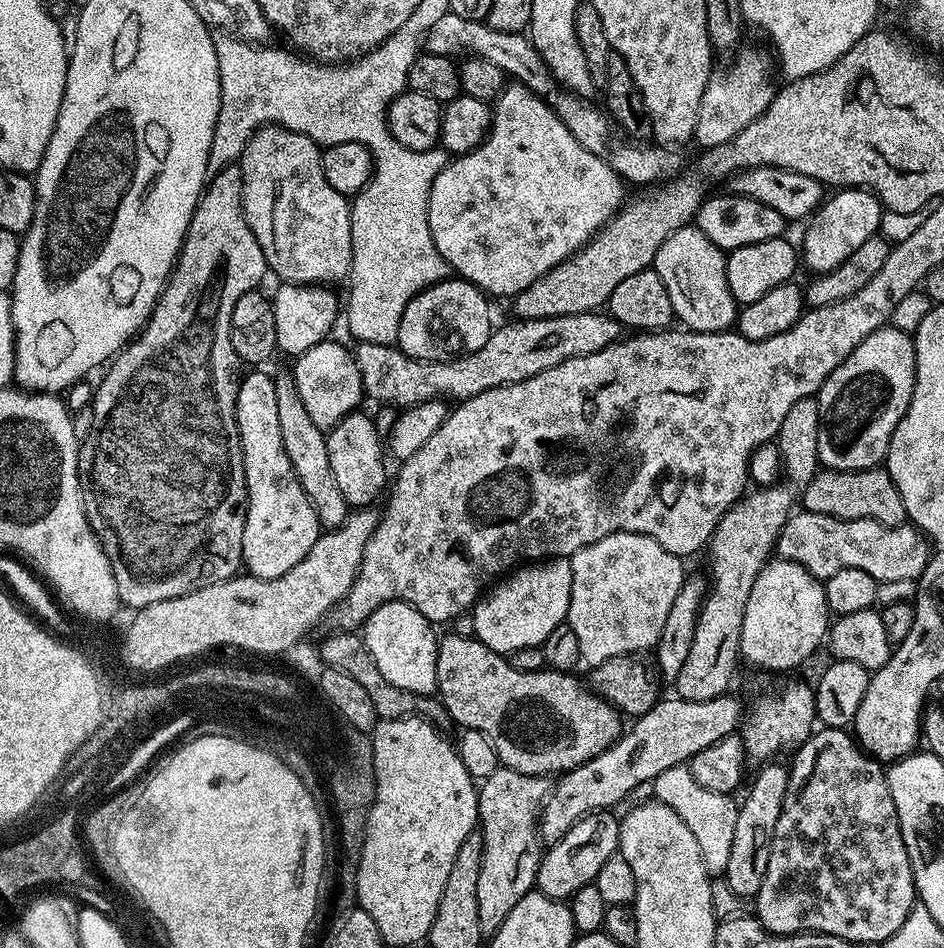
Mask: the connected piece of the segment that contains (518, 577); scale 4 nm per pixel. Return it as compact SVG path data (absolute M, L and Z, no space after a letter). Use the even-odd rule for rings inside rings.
M549 558L517 567L511 574L505 575L495 587L485 591L471 609L475 639L501 654L541 647L550 630L565 623L571 589L571 559Z

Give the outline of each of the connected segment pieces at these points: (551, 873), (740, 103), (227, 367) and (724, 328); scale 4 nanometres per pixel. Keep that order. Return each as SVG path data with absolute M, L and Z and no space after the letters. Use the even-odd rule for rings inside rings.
M605 810L583 816L574 822L574 826L570 826L570 830L566 830L557 844L551 845L543 853L535 883L543 896L548 896L551 900L567 901L576 891L595 881L606 858L617 855L620 846L620 820L612 815L611 811Z
M744 48L737 51L732 68L726 72L713 73L703 90L694 137L695 143L698 142L702 148L710 149L732 140L767 110L775 96L776 85L772 82L773 55L762 48Z
M229 166L222 169L217 176L211 177L207 181L206 187L200 193L200 201L196 204L196 209L192 215L190 226L184 235L184 244L180 247L180 255L176 257L176 263L173 267L171 276L168 277L164 291L161 292L156 305L152 307L152 314L148 317L148 323L140 329L138 335L131 342L124 345L119 352L116 353L114 359L107 365L104 377L95 385L95 396L90 405L90 413L92 412L92 429L88 432L88 437L83 437L80 444L80 461L78 462L78 470L80 471L80 489L82 490L82 502L84 503L84 513L88 519L88 525L96 533L100 539L100 546L104 549L108 556L109 562L114 570L114 582L118 582L118 594L120 595L121 605L132 607L132 610L139 610L150 606L154 602L166 602L170 598L178 598L182 594L190 594L194 590L198 590L201 586L210 586L214 582L222 582L228 580L231 576L237 575L241 571L244 555L242 554L242 534L246 526L246 514L248 513L248 487L246 486L246 474L244 473L244 455L242 454L242 446L240 445L240 435L238 434L238 422L236 421L236 399L238 398L238 390L240 389L241 373L236 373L242 368L242 361L238 358L238 354L234 350L234 342L232 341L232 327L230 326L230 318L234 314L234 302L238 302L238 298L242 298L242 294L251 292L261 287L260 283L264 280L264 272L269 271L266 258L262 254L262 246L258 246L258 238L254 238L254 234L250 230L250 226L246 222L246 214L244 213L244 183L242 182L242 174L239 167Z
M695 226L680 228L658 250L654 261L654 271L670 294L673 317L681 320L685 329L694 332L727 332L735 325L738 305L730 294L726 282L725 249L714 246L706 234Z

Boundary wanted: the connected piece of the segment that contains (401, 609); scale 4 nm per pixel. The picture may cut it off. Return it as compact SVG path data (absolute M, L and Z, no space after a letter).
M395 600L389 604L378 606L374 614L364 623L362 635L364 645L370 650L378 670L382 670L382 675L394 686L402 686L402 690L414 690L414 694L431 696L436 692L436 646L438 643L438 632L435 632L433 621L428 620L414 606L410 606L401 600Z

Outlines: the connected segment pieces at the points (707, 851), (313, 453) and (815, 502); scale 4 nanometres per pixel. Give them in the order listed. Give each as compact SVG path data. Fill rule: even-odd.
M688 766L662 770L662 774L651 781L650 788L656 791L655 799L659 803L670 806L670 810L674 810L674 814L678 814L678 818L690 826L690 834L694 834L694 842L698 842L698 850L709 877L723 877L726 862L730 862L730 845L734 843L734 822L738 822L737 801L732 801L731 795L698 786Z
M285 370L281 376L277 375L275 382L278 394L278 426L282 430L282 442L286 446L286 454L290 458L294 474L307 494L308 501L314 506L321 529L338 528L348 519L350 505L346 498L342 498L342 490L338 490L338 482L334 482L334 470L330 470L325 429L319 428L314 418L306 414L306 406L302 406L302 398L298 394L291 371Z
M884 466L862 470L821 467L802 489L802 508L806 512L826 514L839 520L877 520L891 528L897 528L908 520L902 494L898 494L898 486L894 486L894 478L890 478Z

